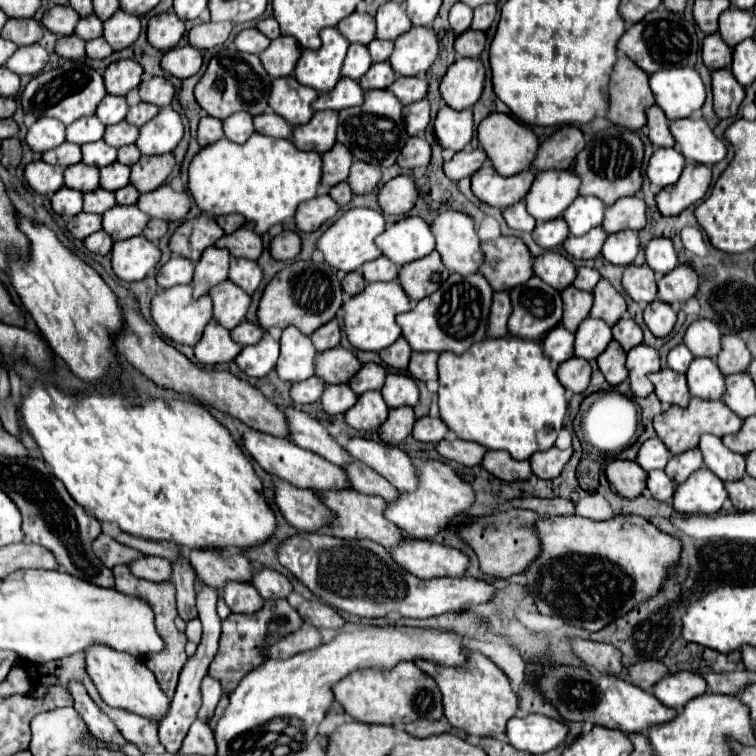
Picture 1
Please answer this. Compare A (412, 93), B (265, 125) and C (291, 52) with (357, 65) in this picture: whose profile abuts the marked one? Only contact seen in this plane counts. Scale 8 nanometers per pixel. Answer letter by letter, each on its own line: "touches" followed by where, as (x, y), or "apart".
A: apart
B: apart
C: apart

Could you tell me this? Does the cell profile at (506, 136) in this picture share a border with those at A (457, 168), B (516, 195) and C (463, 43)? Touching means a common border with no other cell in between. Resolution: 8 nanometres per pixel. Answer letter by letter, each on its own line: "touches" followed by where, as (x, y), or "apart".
A: touches (485, 152)
B: touches (506, 175)
C: apart

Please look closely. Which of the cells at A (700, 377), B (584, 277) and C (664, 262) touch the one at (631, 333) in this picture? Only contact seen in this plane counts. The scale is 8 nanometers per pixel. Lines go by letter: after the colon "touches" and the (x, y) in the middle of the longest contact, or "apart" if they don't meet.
A: apart
B: apart
C: apart

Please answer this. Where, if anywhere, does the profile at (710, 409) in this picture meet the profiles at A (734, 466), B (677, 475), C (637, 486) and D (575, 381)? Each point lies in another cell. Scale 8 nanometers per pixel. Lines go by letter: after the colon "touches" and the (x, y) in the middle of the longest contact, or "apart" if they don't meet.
A: touches (708, 433)
B: touches (684, 451)
C: apart
D: apart

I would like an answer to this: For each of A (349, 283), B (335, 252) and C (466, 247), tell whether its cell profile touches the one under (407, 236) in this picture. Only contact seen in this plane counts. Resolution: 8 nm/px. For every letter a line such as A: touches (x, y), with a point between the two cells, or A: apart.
A: apart
B: touches (376, 237)
C: touches (433, 235)

